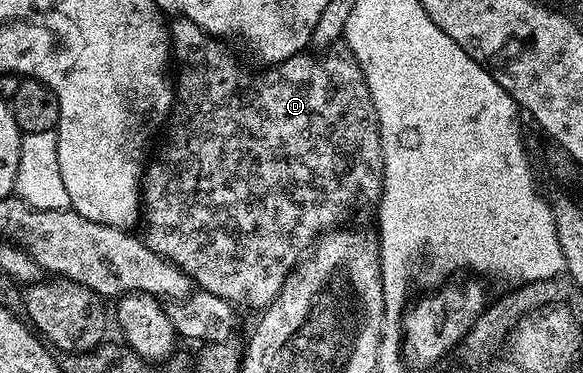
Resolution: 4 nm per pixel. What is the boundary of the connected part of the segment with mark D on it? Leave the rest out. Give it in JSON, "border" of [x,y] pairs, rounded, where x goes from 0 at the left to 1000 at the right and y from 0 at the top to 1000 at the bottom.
{"border":[[[312,46],[295,54],[293,147],[302,166],[305,158],[312,169],[312,180],[310,193],[302,193],[300,201],[300,284],[286,330],[290,386],[285,389],[276,426],[264,424],[249,450],[242,528],[245,598],[256,611],[250,614],[249,630],[245,627],[245,646],[266,678],[293,697],[309,727],[321,729],[326,751],[343,777],[369,786],[369,796],[383,796],[401,818],[415,812],[420,823],[453,828],[467,818],[475,788],[482,783],[489,748],[557,622],[583,611],[599,592],[605,563],[624,534],[652,536],[657,485],[654,359],[630,217],[623,206],[612,155],[599,139],[597,126],[573,121],[549,142],[537,142],[544,147],[501,147],[492,164],[456,177],[455,193],[434,193],[407,161],[405,142],[386,115],[391,113],[355,91],[341,67],[334,67],[334,56]]]}

